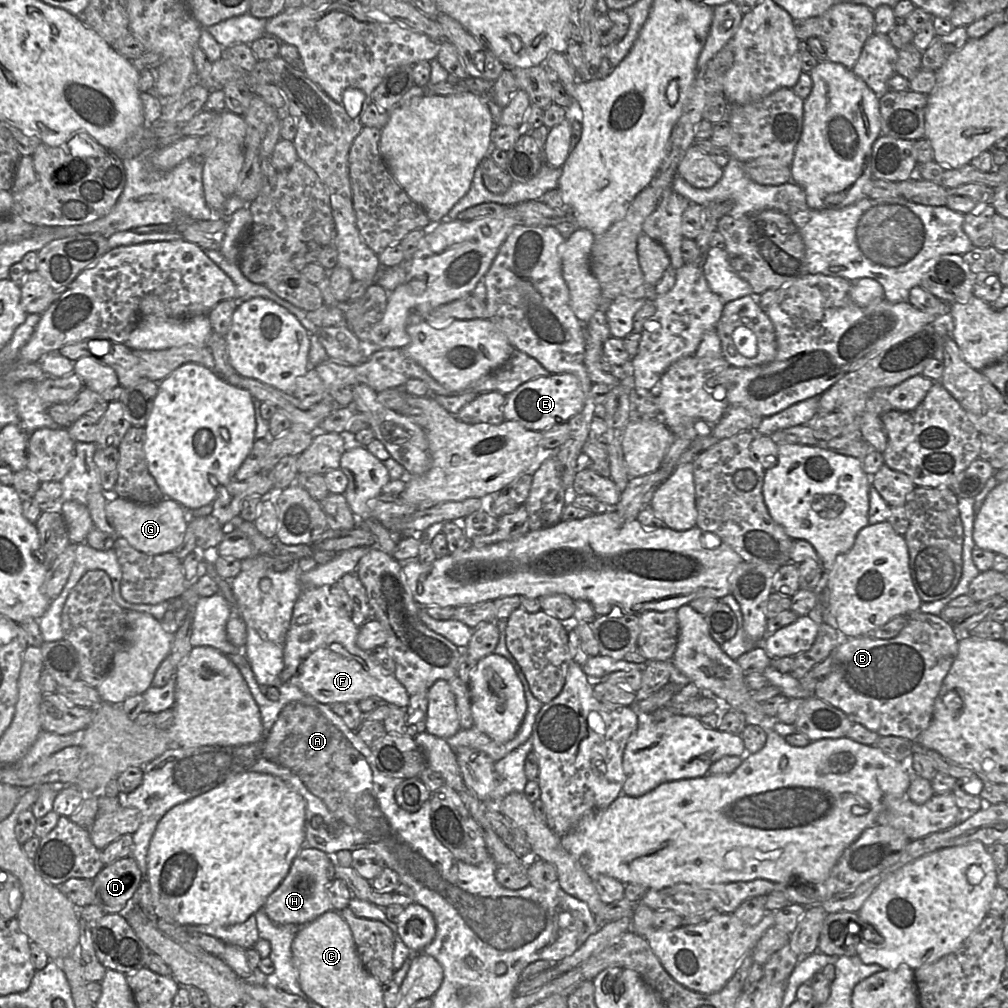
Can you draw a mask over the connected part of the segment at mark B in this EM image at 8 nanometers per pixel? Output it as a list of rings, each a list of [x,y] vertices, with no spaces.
[[[920,610],[910,612],[908,614],[906,625],[899,634],[893,638],[876,639],[862,635],[843,639],[842,642],[830,653],[833,660],[833,667],[830,673],[817,684],[814,695],[843,711],[852,722],[862,724],[880,736],[896,736],[916,741],[919,735],[928,728],[932,720],[935,699],[940,691],[944,678],[948,674],[951,665],[956,658],[959,639],[960,636],[955,633],[953,625],[946,622],[938,615],[924,613]]]

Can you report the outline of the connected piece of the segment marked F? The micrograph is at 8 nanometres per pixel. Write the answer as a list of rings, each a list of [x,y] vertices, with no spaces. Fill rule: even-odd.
[[[329,586],[306,588],[298,597],[284,645],[284,663],[293,673],[289,682],[320,703],[358,703],[377,696],[406,709],[410,695],[401,682],[357,644],[360,623],[340,612],[328,595]]]

